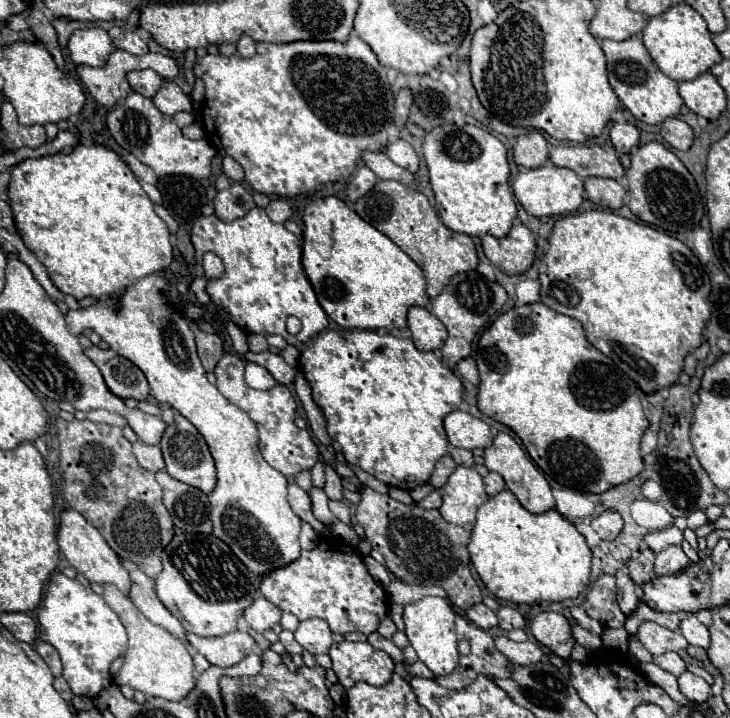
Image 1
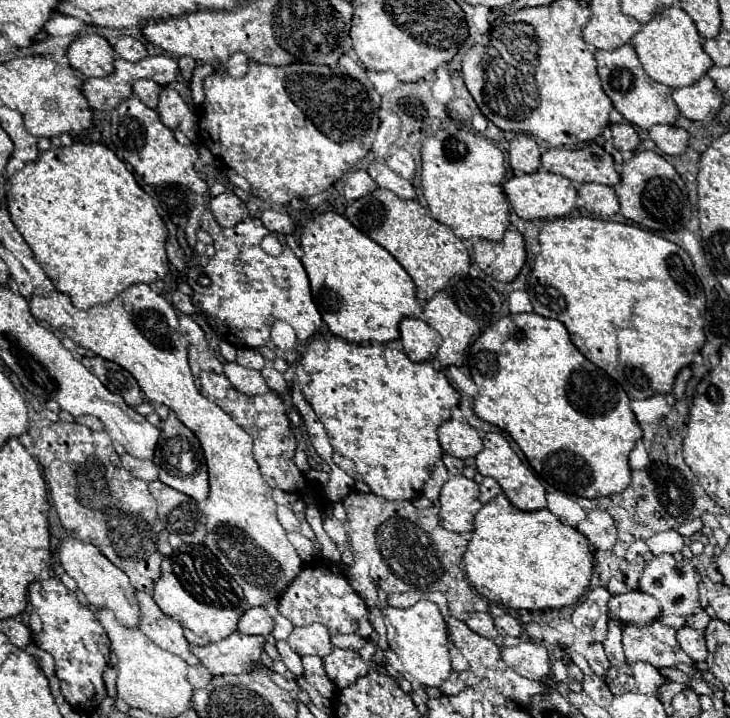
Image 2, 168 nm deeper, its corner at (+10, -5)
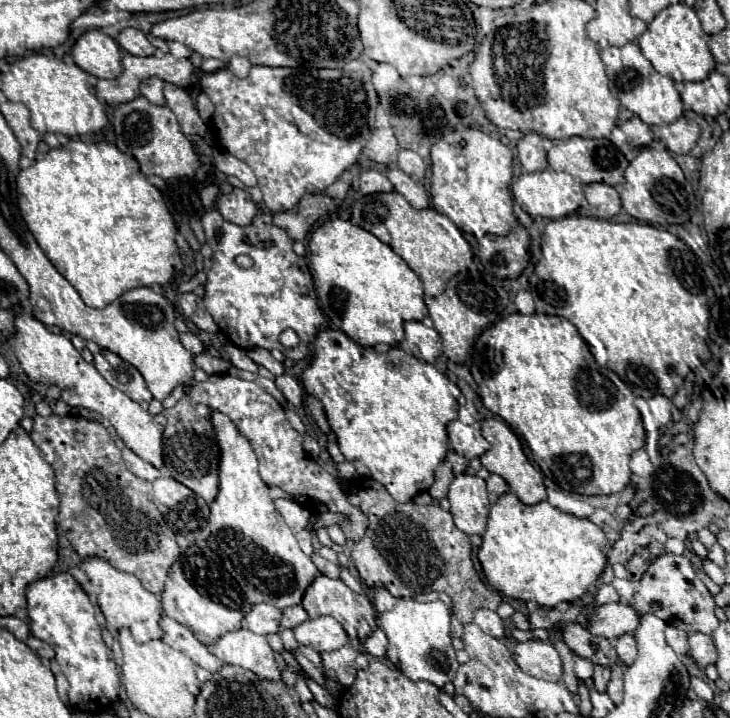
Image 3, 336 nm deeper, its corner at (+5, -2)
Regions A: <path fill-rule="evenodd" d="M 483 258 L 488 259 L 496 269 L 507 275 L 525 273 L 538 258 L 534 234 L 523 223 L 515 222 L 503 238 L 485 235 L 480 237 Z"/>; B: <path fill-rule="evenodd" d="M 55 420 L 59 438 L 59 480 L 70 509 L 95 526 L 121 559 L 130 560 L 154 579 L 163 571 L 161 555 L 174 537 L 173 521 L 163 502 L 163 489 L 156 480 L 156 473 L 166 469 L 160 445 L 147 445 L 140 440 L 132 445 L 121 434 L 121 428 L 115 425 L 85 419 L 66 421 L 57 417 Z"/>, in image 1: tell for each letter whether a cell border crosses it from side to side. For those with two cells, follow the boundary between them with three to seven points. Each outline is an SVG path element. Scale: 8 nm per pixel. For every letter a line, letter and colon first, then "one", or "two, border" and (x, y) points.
A: one
B: two, border (132, 445), (131, 450), (136, 461), (142, 467), (155, 473)

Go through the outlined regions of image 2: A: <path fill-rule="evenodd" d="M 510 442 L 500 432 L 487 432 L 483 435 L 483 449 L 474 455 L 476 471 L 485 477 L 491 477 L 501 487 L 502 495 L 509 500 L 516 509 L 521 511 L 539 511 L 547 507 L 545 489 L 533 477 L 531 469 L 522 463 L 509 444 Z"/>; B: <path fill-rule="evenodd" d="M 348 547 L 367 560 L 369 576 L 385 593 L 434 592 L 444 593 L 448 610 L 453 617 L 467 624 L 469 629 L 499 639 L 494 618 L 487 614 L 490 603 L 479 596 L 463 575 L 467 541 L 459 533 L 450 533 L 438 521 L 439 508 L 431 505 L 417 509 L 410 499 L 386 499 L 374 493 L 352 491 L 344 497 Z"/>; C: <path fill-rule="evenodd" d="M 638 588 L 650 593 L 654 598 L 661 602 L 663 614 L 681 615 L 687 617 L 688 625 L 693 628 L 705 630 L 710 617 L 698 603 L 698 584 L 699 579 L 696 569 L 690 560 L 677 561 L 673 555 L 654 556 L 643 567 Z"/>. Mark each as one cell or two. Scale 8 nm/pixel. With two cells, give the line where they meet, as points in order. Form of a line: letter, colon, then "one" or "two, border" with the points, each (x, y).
A: one
B: two, border (486, 612), (475, 610), (463, 621)
C: one

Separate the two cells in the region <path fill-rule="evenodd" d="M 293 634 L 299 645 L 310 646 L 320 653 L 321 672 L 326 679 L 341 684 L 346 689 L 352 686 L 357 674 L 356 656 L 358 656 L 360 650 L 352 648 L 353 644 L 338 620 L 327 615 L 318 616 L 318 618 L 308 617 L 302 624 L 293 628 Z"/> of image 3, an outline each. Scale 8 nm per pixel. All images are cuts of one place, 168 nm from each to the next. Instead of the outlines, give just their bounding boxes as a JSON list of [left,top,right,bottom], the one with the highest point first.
[[293,615,351,653],[321,644,358,688]]

